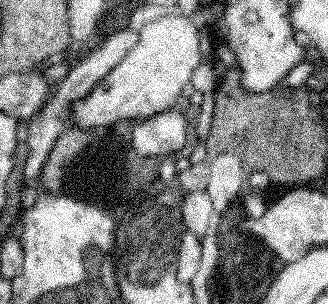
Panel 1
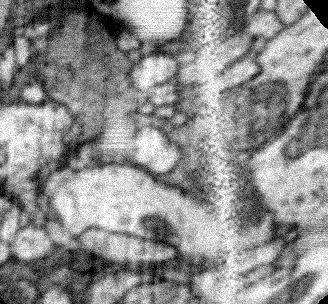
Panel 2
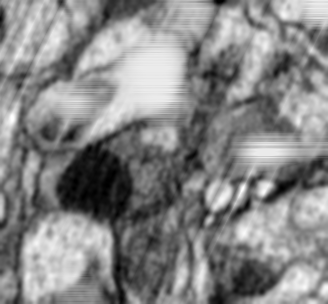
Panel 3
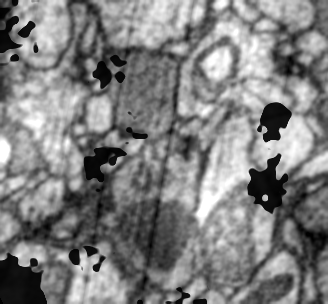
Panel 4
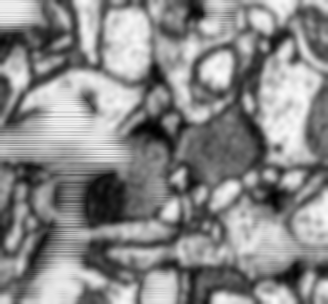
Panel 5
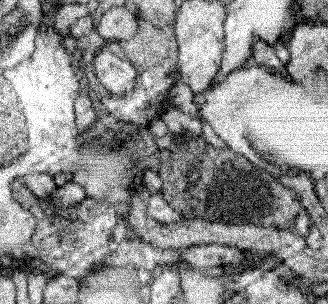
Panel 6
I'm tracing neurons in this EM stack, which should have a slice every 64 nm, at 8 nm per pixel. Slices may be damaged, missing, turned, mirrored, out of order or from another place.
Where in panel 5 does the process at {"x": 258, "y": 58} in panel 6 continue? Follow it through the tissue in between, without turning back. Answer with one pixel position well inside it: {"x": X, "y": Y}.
{"x": 46, "y": 65}

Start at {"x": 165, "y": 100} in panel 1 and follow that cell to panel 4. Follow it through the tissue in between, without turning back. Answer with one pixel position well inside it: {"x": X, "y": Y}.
{"x": 232, "y": 187}

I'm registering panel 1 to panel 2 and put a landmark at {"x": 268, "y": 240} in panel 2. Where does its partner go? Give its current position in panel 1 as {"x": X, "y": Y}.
{"x": 39, "y": 184}

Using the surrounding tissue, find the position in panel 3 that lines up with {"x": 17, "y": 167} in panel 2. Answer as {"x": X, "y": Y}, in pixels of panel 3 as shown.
{"x": 235, "y": 23}

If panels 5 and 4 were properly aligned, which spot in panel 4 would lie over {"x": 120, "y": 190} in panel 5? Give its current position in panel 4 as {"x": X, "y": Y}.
{"x": 146, "y": 207}

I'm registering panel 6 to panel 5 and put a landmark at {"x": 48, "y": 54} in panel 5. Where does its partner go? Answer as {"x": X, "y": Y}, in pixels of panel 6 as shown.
{"x": 279, "y": 54}

